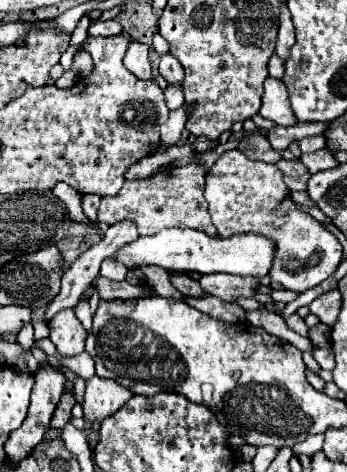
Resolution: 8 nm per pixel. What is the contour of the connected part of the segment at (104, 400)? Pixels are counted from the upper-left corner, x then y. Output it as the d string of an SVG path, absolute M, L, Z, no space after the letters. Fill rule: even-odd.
M91 377L87 381L87 389L83 393L83 419L85 421L103 421L111 417L117 409L121 409L131 399L131 391L125 391L119 383L113 383L109 379Z

